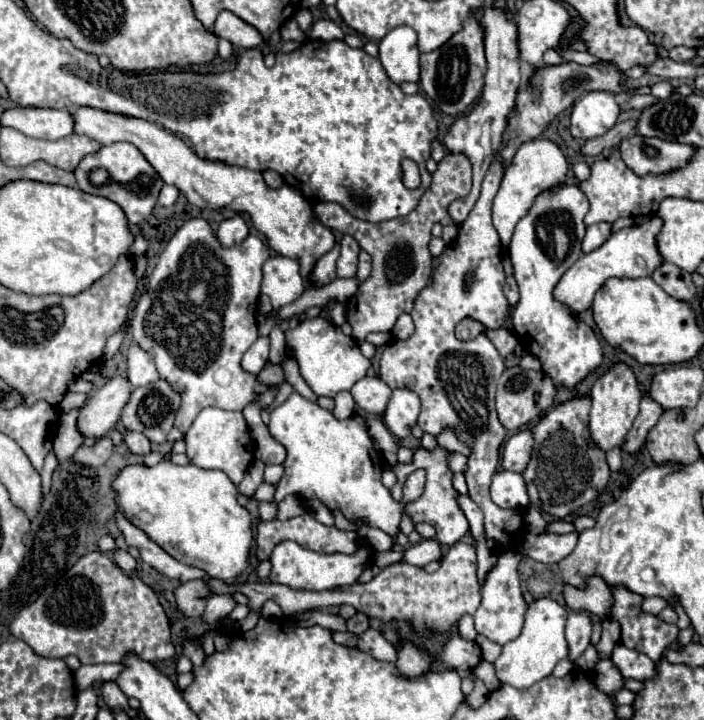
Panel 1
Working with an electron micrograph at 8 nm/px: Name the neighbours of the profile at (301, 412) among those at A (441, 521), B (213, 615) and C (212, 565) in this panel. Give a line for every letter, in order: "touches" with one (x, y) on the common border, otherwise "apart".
A: touches (394, 497)
B: apart
C: apart

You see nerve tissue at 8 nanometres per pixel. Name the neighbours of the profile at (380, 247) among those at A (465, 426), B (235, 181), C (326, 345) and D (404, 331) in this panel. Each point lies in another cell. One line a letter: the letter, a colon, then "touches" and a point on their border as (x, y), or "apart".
A: touches (425, 286)
B: touches (322, 222)
C: touches (355, 340)
D: touches (397, 318)

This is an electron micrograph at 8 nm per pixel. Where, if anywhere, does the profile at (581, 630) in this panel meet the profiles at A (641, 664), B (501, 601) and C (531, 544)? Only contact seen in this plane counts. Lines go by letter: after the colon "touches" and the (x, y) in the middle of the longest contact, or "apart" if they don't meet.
A: apart
B: apart
C: apart

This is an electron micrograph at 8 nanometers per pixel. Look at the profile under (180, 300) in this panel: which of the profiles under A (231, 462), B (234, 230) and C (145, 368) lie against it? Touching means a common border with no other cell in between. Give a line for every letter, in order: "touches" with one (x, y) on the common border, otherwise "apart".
A: touches (210, 406)
B: touches (227, 247)
C: touches (148, 354)

